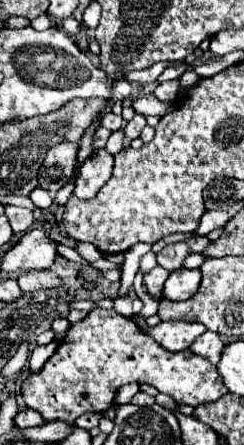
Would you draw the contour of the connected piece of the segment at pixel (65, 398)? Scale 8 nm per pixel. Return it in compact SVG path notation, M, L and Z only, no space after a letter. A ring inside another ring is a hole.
M93 309L83 321L75 323L65 339L59 343L59 349L55 351L53 357L45 361L39 373L31 373L23 385L21 385L21 395L25 399L25 405L37 413L45 421L69 421L75 423L75 419L87 411L103 413L113 405L115 393L121 385L127 383L147 383L153 385L159 393L171 395L179 405L203 405L203 403L213 403L227 393L225 383L221 381L221 375L217 373L217 367L211 365L209 361L201 359L201 355L195 355L191 351L179 351L171 353L167 349L161 349L147 333L143 333L137 323L129 317L123 317L115 313L113 309Z

